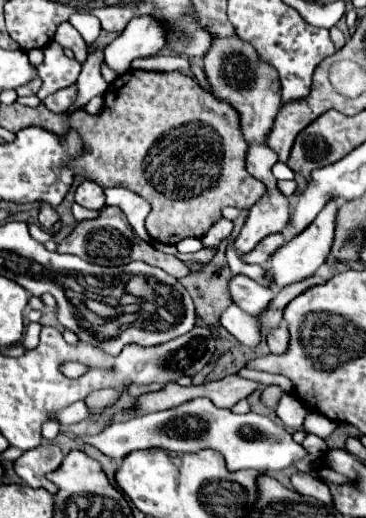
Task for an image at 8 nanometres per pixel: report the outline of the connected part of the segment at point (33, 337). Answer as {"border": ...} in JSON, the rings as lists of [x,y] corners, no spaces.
{"border":[[[31,323],[31,325],[27,327],[25,337],[23,337],[23,341],[21,341],[21,345],[25,347],[25,351],[37,347],[37,343],[39,343],[39,331],[41,331],[41,325],[39,325],[39,323]]]}

